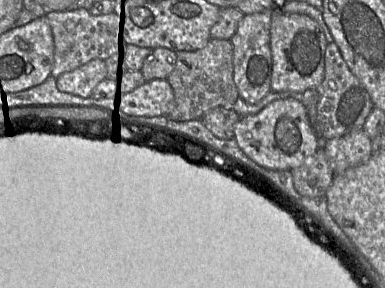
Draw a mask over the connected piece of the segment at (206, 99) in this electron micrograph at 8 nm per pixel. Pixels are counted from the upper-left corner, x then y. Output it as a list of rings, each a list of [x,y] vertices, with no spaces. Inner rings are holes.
[[[211,38],[201,49],[175,52],[175,68],[166,78],[175,96],[175,107],[166,115],[168,119],[189,121],[201,119],[206,112],[216,107],[233,109],[239,94],[233,80],[233,47],[230,40]]]

